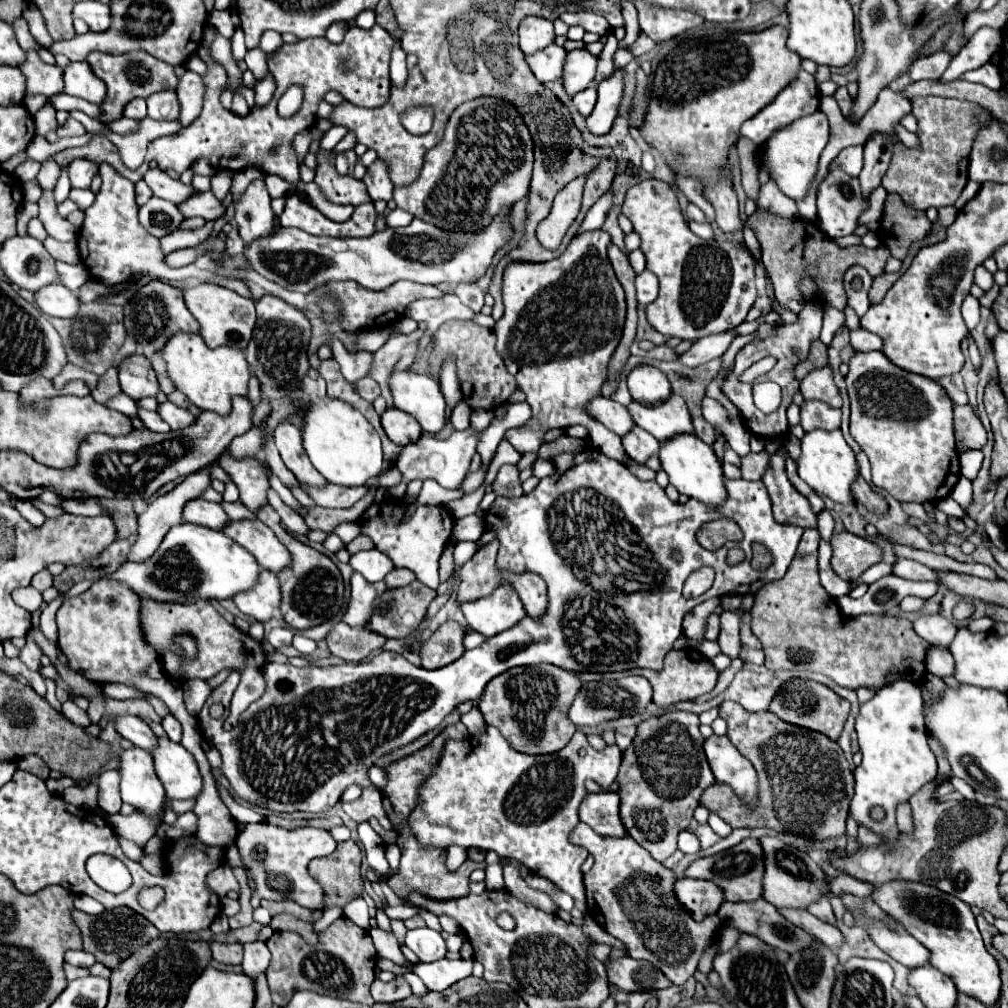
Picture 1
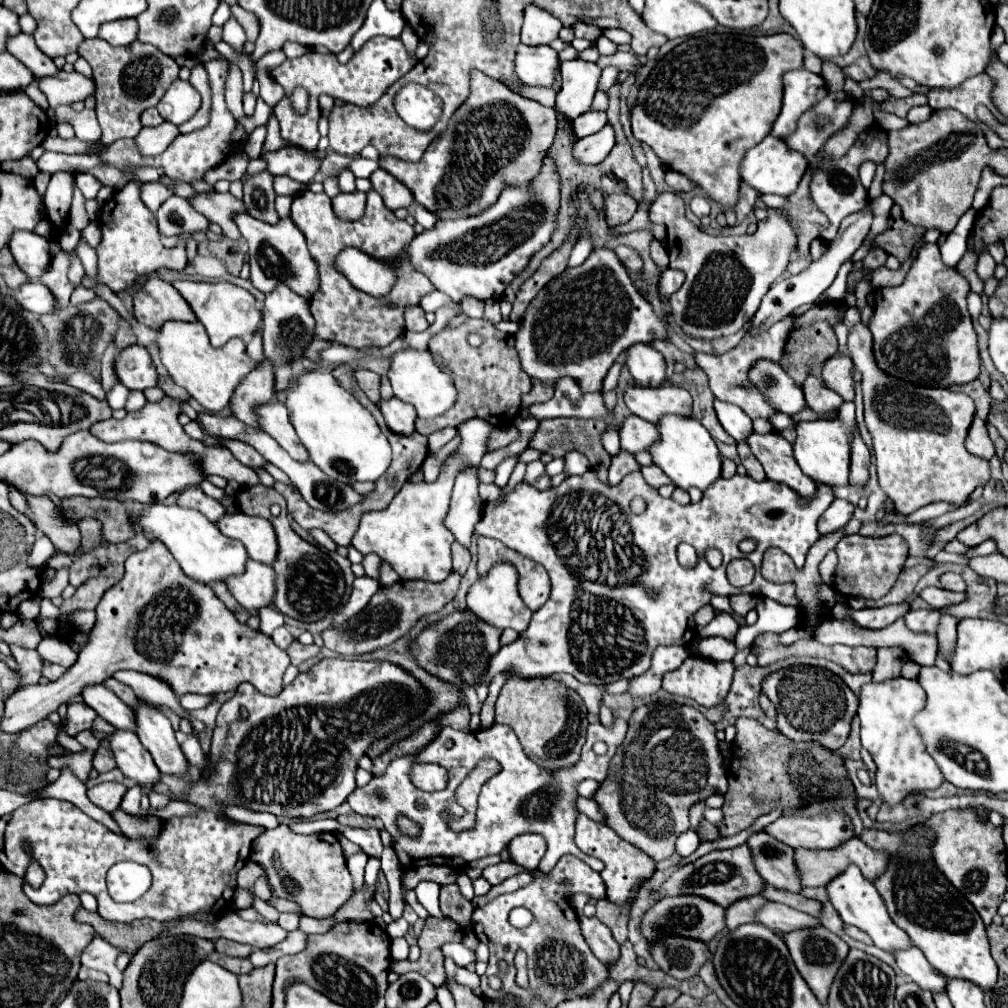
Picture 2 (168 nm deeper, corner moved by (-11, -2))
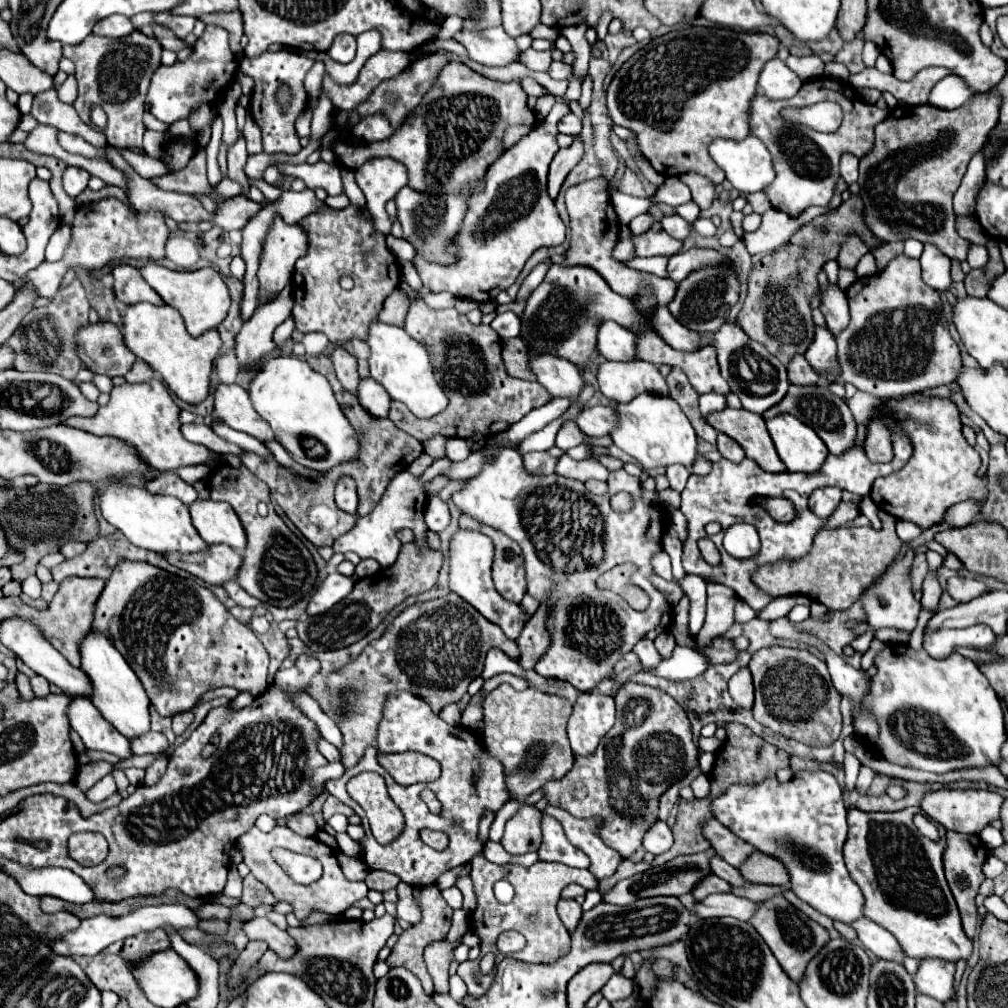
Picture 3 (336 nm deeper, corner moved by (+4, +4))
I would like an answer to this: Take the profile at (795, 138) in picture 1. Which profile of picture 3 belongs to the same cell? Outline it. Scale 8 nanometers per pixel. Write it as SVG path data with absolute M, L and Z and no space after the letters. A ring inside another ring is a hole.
M747 136L739 142L713 140L709 154L739 192L751 194L765 190L775 178L769 150L765 150L765 144L757 140L757 136Z

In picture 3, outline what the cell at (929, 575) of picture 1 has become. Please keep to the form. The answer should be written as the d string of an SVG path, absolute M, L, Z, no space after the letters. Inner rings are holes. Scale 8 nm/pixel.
M949 578L947 580L947 592L957 600L957 602L969 602L977 596L981 596L983 592L987 592L987 586L981 580L973 580L973 578Z

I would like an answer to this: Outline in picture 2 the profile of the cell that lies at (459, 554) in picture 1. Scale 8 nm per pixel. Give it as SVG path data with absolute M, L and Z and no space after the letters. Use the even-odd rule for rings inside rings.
M470 468L456 476L456 484L450 498L450 510L444 518L444 526L456 536L462 546L470 546L474 526L480 520L482 500L478 496L476 468Z

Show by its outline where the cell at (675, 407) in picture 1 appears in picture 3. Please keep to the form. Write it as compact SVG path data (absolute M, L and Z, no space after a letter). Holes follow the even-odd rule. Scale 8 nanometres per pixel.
M635 360L635 362L603 362L597 372L599 390L615 404L631 402L637 394L669 394L665 378L657 366Z

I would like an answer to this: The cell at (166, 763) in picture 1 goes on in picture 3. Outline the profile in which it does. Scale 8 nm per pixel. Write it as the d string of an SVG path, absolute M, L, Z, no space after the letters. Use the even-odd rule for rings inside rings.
M89 632L87 638L81 644L81 670L91 678L93 682L93 696L91 702L99 708L103 718L111 722L125 738L139 738L141 734L147 734L151 730L151 714L149 714L149 698L131 670L131 666L125 662L125 658L115 650L115 646L101 634Z

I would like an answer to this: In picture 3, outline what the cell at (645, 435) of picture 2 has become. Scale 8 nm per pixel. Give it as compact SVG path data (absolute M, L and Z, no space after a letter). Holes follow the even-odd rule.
M615 406L583 408L577 418L577 426L587 436L609 436L613 430L617 430L617 410Z

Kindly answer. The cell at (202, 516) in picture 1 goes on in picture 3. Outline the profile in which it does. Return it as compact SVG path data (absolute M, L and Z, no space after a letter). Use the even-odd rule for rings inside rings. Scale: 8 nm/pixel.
M159 474L145 486L151 494L167 494L179 498L183 504L193 504L197 500L197 492L191 484L183 482L177 474Z

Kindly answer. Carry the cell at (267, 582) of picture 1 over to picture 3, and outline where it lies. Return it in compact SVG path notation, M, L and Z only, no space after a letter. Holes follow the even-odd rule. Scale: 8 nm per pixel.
M225 544L209 546L209 550L199 554L165 554L165 558L211 586L237 580L237 570L241 570L241 554Z

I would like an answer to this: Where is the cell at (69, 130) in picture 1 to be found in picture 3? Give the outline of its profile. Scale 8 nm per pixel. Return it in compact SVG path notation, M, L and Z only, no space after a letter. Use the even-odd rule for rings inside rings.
M55 88L35 96L31 114L45 126L53 126L53 128L63 130L67 134L81 136L93 146L107 146L105 134L101 134L95 128L91 128L89 124L81 122L81 118L77 118L77 110L73 110L71 104L65 104L57 98Z

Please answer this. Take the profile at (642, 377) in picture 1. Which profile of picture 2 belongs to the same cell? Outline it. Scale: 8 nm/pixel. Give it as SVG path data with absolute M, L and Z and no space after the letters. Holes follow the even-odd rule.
M632 344L626 354L626 368L638 384L660 384L666 378L664 356L650 344Z

